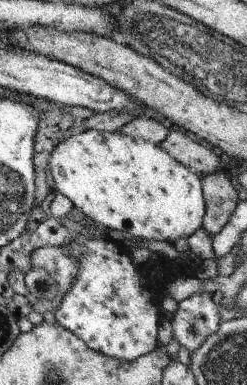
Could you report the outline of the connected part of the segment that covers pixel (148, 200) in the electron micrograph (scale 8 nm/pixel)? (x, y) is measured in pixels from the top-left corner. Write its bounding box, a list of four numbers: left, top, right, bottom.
[47,129,205,246]

